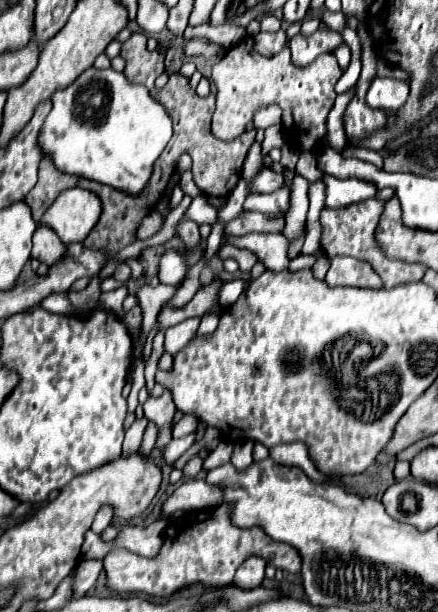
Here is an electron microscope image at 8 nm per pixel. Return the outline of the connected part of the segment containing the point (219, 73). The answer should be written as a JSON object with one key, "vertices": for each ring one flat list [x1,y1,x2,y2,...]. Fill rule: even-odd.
{"vertices":[[245,37,243,41,239,41,239,45,229,49,213,67,213,81,217,85,217,109,213,113,211,131,217,139,233,141,245,131,245,125,251,121,253,113,259,107,275,103,283,109,285,115,293,119,296,134,292,134,292,127,284,127,288,133,287,139,292,141,291,145,301,151,315,151,326,133,327,113,335,101,333,87,341,75,343,71,337,65,333,53,323,53,311,65,301,69,291,65,289,47,285,47,275,57,263,57,253,49,251,37]]}

